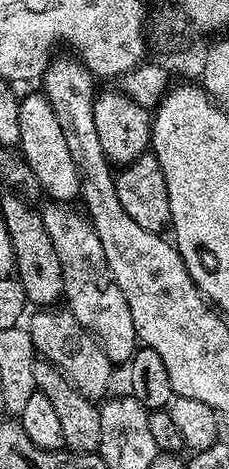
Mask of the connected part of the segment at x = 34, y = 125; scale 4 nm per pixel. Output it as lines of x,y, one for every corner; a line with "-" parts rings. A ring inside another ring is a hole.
41,92
22,95
19,109
19,137
18,149
23,159
33,168
33,176
37,176
40,191
48,199
70,203
79,198
79,177
77,176
77,164
73,164
73,156
65,145
65,136
61,127
57,125
57,116
49,104
49,100

